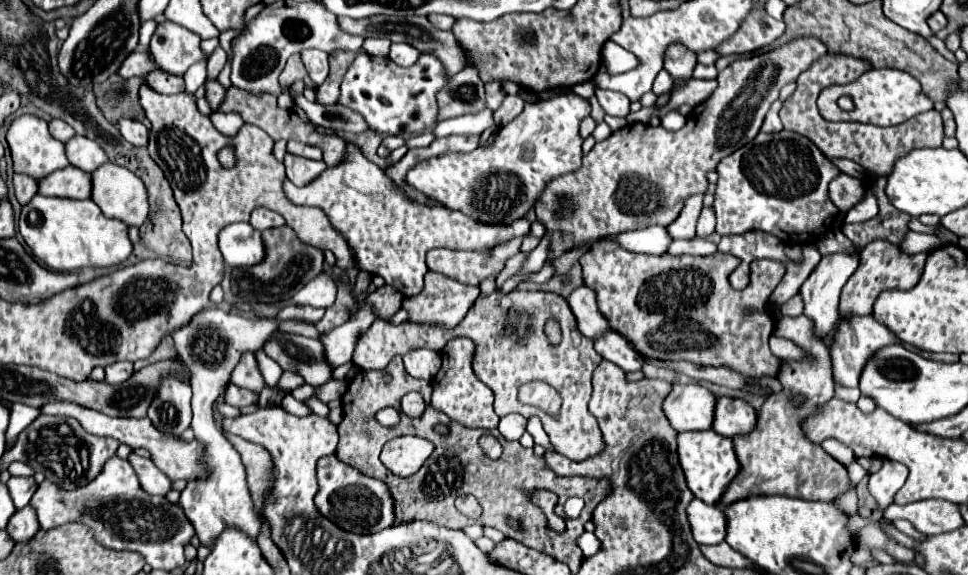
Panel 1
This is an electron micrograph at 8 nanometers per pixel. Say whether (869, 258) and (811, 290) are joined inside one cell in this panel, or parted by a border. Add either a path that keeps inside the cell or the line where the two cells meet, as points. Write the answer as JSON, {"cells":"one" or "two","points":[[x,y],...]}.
{"cells":"two","points":[[840,317],[839,300],[841,299],[844,285],[858,268],[860,262],[858,253]]}

